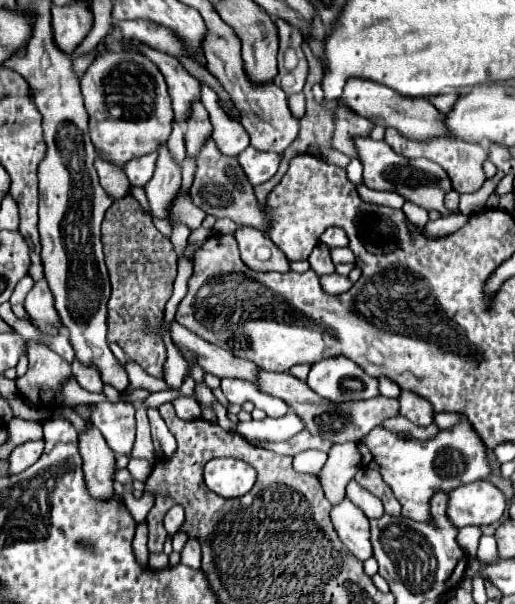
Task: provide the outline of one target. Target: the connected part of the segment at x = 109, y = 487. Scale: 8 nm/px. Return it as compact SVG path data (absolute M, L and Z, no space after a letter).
M77 404L75 412L85 420L85 428L79 432L79 454L83 458L83 472L87 480L87 488L91 494L99 500L107 500L107 496L113 496L113 472L115 472L115 454L111 448L107 448L107 442L103 434L91 424L91 404Z

